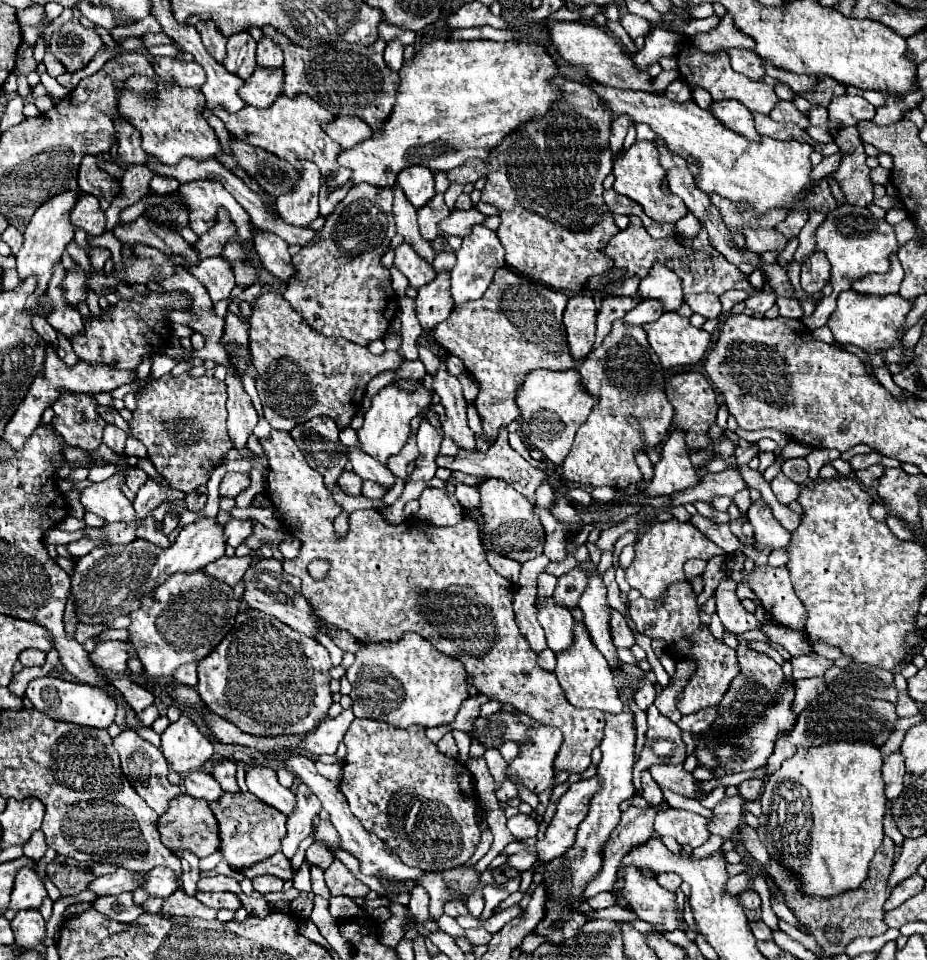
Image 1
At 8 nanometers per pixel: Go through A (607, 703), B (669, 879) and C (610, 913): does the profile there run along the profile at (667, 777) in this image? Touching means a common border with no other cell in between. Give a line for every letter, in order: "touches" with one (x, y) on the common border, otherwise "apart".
A: apart
B: apart
C: apart

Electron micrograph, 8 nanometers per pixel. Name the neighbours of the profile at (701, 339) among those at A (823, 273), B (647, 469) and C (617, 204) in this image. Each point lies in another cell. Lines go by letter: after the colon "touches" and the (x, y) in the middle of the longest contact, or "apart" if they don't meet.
A: apart
B: apart
C: apart

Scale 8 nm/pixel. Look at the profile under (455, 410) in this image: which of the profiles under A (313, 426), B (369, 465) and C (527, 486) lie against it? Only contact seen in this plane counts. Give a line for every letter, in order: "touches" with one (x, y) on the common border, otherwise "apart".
A: apart
B: apart
C: touches (467, 450)

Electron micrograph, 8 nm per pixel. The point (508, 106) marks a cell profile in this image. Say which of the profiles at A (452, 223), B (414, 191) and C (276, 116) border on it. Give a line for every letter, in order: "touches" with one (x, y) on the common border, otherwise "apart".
A: apart
B: touches (410, 166)
C: touches (342, 165)

